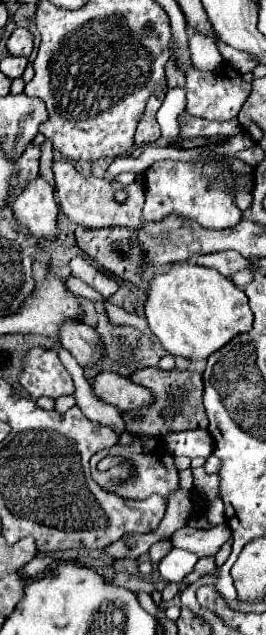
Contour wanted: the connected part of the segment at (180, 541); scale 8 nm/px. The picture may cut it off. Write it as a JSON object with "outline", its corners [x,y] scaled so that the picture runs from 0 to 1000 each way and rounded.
{"outline":[[[853,824],[808,827],[778,836],[748,836],[748,833],[718,833],[718,830],[680,830],[673,836],[650,839],[643,855],[650,861],[680,861],[703,865],[718,871],[733,871],[741,877],[793,877],[808,874],[831,858],[868,846],[868,830]]]}

